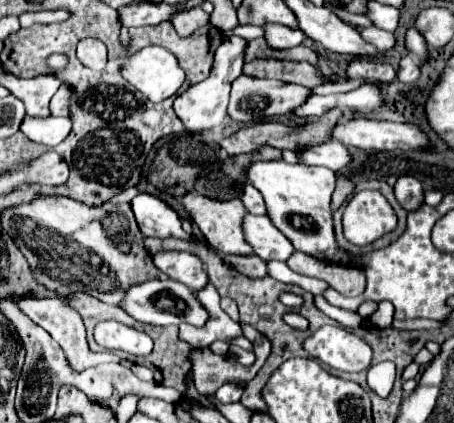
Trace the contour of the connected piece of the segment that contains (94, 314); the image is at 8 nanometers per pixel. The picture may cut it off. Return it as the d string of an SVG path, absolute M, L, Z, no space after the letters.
M76 293L72 297L68 297L68 301L72 303L72 307L84 317L84 323L86 323L87 342L92 351L102 351L102 347L98 347L98 344L94 340L93 333L96 323L100 321L108 321L108 319L114 319L114 321L120 321L124 325L130 325L130 327L138 327L138 329L144 329L142 323L134 321L130 315L126 315L118 305L106 305L90 295L84 295L84 293Z

